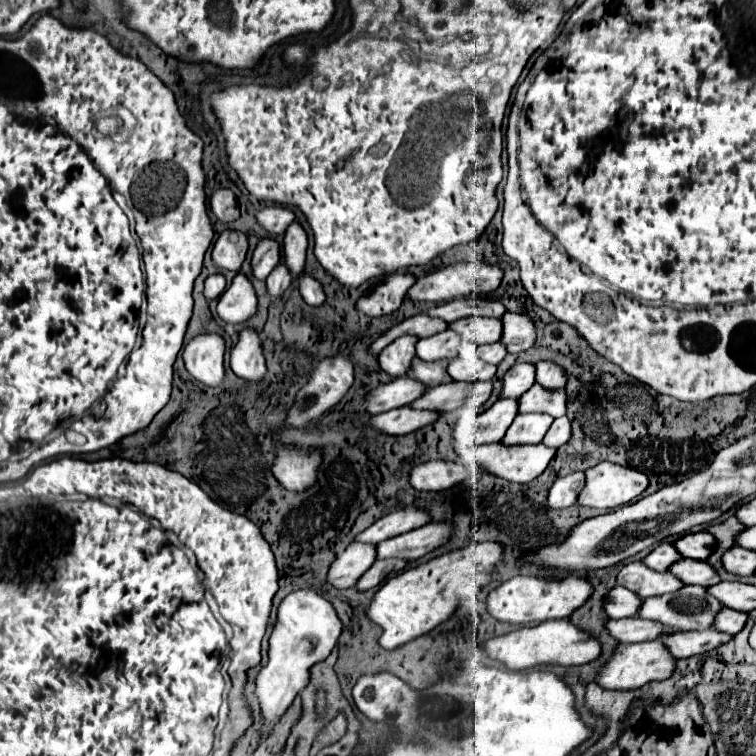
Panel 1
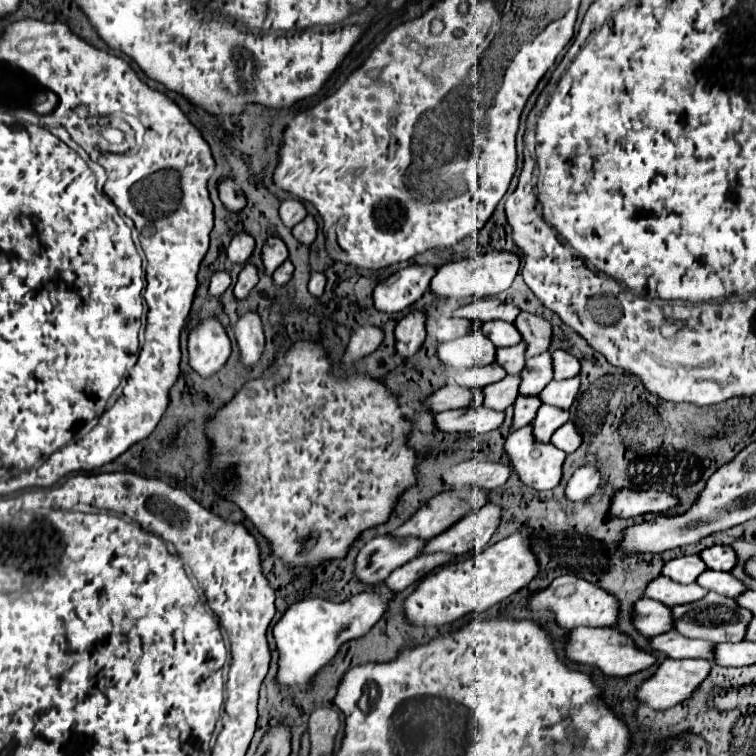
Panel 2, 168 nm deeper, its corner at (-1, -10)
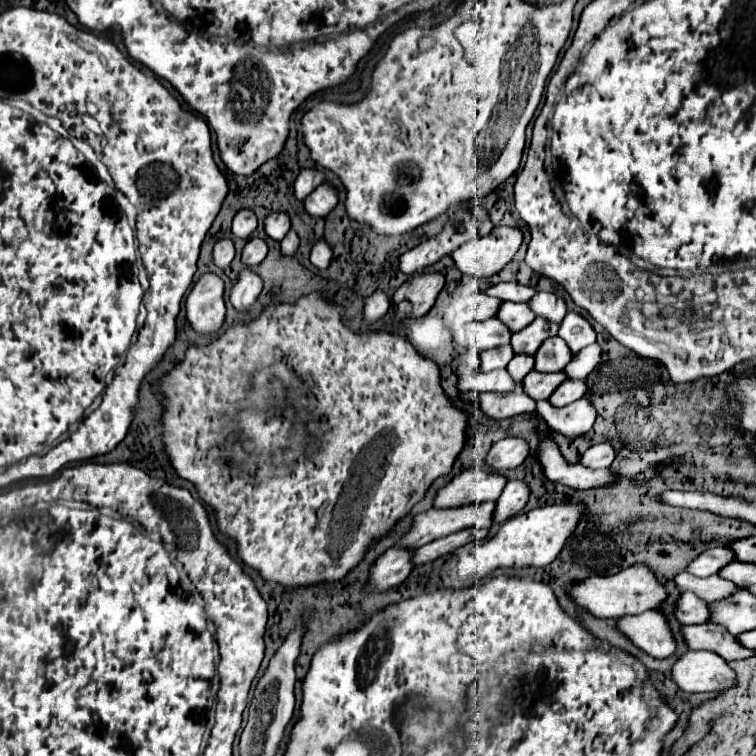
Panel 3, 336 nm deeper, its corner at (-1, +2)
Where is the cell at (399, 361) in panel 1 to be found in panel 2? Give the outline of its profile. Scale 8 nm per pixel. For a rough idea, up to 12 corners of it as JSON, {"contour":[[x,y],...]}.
{"contour":[[412,310],[396,324],[396,350],[408,358],[426,338],[426,312]]}

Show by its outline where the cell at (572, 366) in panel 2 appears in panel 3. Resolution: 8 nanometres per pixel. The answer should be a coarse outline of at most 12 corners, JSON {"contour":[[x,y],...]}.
{"contour":[[568,312],[558,336],[576,356],[596,342],[592,326],[576,312]]}

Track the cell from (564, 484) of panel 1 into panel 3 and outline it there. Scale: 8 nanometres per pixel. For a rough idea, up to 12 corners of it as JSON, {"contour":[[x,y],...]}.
{"contour":[[594,444],[580,462],[586,468],[608,468],[614,460],[610,444]]}

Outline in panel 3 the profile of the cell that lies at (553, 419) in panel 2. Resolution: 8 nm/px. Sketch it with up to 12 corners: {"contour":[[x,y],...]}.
{"contour":[[566,380],[548,402],[562,408],[582,398],[584,380]]}

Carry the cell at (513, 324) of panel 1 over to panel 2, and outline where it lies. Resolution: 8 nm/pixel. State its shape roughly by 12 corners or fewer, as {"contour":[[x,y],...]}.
{"contour":[[520,312],[514,324],[528,344],[526,358],[550,348],[546,318]]}

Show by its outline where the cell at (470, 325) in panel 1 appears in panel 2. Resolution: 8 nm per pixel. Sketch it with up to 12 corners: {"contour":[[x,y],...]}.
{"contour":[[492,320],[482,324],[498,348],[514,346],[522,340],[512,322]]}

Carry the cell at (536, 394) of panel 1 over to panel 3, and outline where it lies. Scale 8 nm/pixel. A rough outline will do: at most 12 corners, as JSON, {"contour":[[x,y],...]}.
{"contour":[[590,344],[562,372],[584,380],[600,362],[600,346]]}

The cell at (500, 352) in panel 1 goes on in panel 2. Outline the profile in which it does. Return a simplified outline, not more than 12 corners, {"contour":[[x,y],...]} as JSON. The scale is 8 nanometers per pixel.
{"contour":[[526,344],[498,348],[496,362],[508,374],[526,366]]}

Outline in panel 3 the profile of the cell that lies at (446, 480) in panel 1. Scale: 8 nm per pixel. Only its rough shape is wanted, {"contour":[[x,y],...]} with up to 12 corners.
{"contour":[[504,438],[488,450],[488,470],[520,466],[530,448],[522,438]]}

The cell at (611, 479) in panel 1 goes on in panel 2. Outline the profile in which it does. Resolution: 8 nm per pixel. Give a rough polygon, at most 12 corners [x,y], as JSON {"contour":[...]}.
{"contour":[[668,492],[614,494],[610,514],[620,518],[664,514],[680,504]]}

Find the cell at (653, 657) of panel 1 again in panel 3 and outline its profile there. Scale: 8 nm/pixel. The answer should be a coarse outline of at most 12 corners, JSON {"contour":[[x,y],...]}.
{"contour":[[684,652],[670,678],[684,692],[720,692],[734,684],[726,660]]}

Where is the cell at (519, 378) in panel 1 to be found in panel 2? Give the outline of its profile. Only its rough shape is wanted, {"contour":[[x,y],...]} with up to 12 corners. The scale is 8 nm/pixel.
{"contour":[[552,354],[526,360],[520,394],[540,394],[554,378]]}

